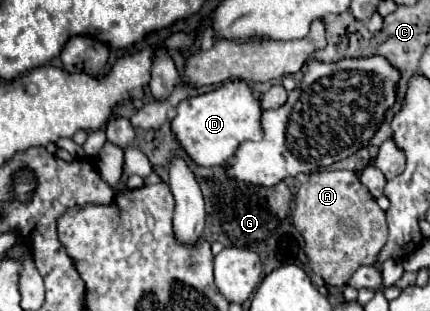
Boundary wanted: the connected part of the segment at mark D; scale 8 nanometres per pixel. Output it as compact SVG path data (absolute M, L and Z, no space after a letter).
M228 81L222 87L190 97L178 105L178 115L172 121L172 131L176 133L178 141L186 149L186 153L194 159L196 165L214 167L226 165L228 159L234 157L240 143L252 139L260 141L264 131L260 125L262 107L260 101L254 97L252 89L246 81Z

